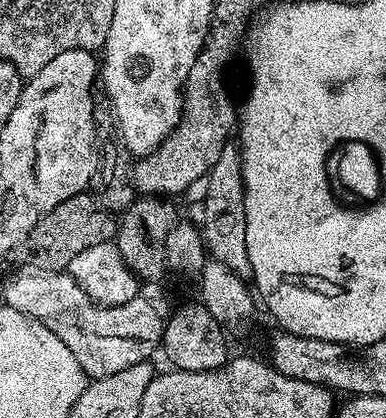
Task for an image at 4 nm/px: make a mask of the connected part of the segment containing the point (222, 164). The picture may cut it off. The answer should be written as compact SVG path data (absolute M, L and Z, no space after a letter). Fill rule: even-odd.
M226 146L223 154L211 166L203 181L205 205L201 208L199 231L205 242L206 253L219 261L227 270L242 278L252 277L251 262L247 258L247 214L245 187L241 178L241 154L236 147Z

